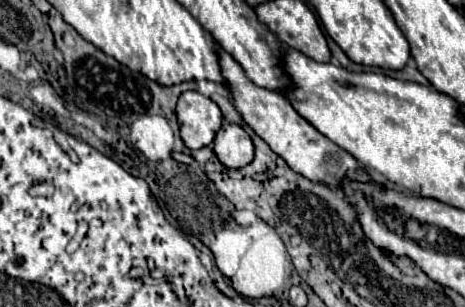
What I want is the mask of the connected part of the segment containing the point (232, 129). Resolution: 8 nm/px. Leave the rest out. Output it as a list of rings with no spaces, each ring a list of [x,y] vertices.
[[[224,122],[214,138],[214,152],[226,168],[242,168],[254,158],[254,144],[238,124]]]

